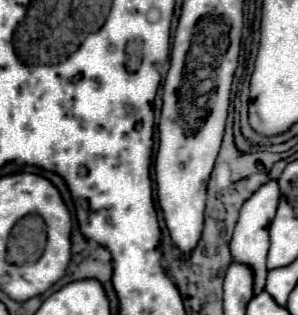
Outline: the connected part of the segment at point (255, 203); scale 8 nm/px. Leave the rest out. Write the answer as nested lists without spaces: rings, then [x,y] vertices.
[[[270,180],[266,184],[262,184],[242,206],[240,210],[240,222],[236,224],[234,228],[234,236],[232,236],[232,242],[230,242],[230,250],[232,250],[232,256],[236,262],[242,262],[242,264],[248,264],[252,270],[254,270],[254,288],[256,288],[256,294],[264,290],[264,282],[266,282],[266,274],[268,274],[268,268],[266,268],[266,254],[268,254],[268,226],[276,214],[276,206],[278,206],[278,200],[280,200],[280,190],[278,190],[278,182],[276,180]]]

